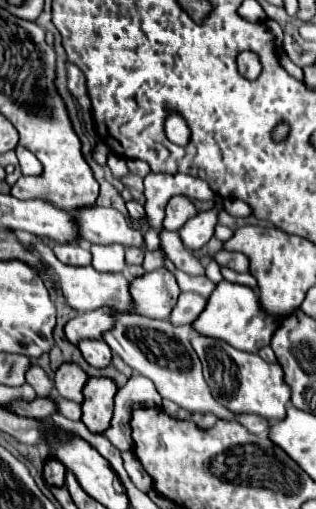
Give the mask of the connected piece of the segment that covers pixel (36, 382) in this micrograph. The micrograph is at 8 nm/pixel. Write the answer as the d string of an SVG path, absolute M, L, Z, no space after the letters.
M31 364L29 370L25 372L25 380L27 380L27 384L31 384L31 386L35 388L37 396L43 396L43 398L45 398L45 396L49 396L49 392L53 390L53 382L49 380L47 372L45 372L43 368L35 366L35 364Z

